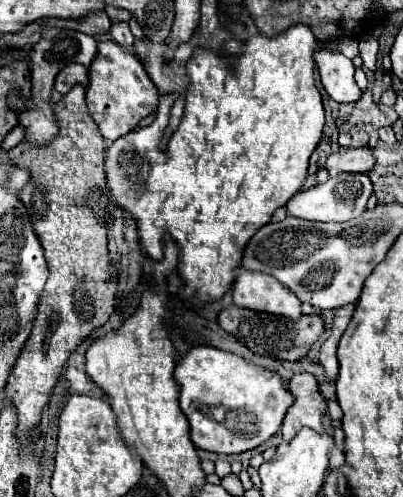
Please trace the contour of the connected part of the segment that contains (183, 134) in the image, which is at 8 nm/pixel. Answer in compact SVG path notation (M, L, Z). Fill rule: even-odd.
M296 23L292 27L288 27L286 31L278 33L276 37L266 37L262 33L242 41L242 53L240 55L224 55L220 51L214 49L206 49L206 47L196 47L194 57L188 61L186 65L186 75L190 79L188 89L186 89L186 105L184 105L184 115L180 119L178 129L172 133L170 141L168 141L168 151L159 151L160 141L163 137L165 128L168 125L170 109L176 99L174 95L164 95L159 100L156 119L154 122L138 131L130 131L124 137L118 137L114 143L110 143L108 151L106 151L106 179L108 179L108 187L112 189L112 197L114 201L124 207L126 211L132 213L132 217L138 221L138 235L140 235L140 245L142 249L152 257L152 259L162 259L162 237L166 237L170 233L170 237L178 243L180 247L180 263L178 263L178 273L184 281L184 289L180 291L182 299L190 299L196 305L208 303L208 301L216 301L220 299L226 289L232 285L234 281L234 269L240 265L242 259L242 251L246 247L246 243L250 241L250 237L264 227L266 223L270 223L272 213L286 205L296 191L300 191L304 179L306 179L306 171L308 171L308 157L312 155L312 151L316 149L316 145L322 139L322 127L324 127L324 109L322 109L322 99L320 99L320 91L314 83L314 53L318 51L318 39L314 37L310 25L304 23Z

